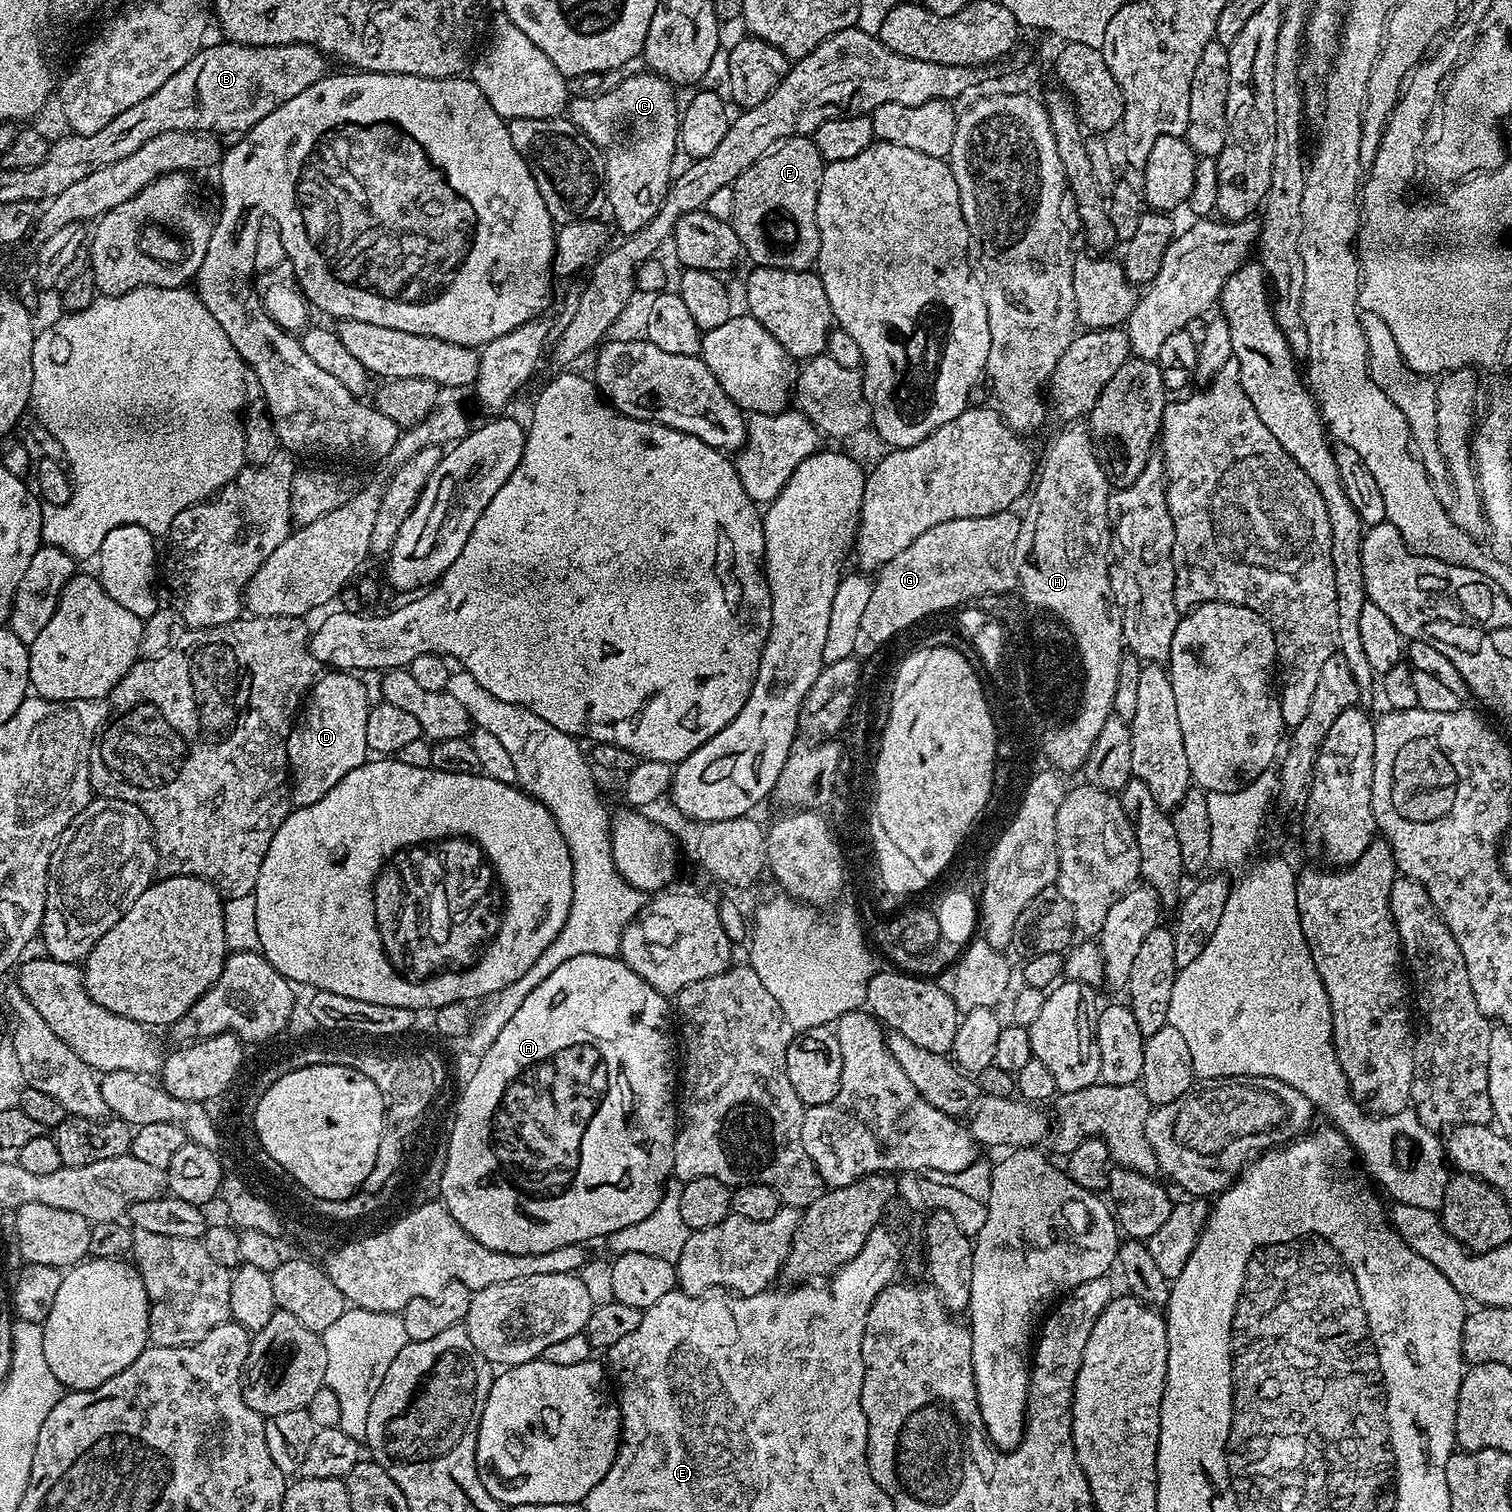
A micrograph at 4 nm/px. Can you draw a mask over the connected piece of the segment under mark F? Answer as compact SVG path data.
M791 136L788 140L781 140L765 156L758 158L758 162L742 170L740 177L732 183L734 210L730 223L738 234L743 255L749 256L753 260L751 262L753 265L795 272L815 269L816 259L820 253L816 207L825 163L826 161L818 154L815 139L807 136Z

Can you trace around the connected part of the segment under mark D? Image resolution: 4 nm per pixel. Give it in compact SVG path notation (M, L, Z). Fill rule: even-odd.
M328 670L312 685L288 739L288 770L292 808L326 798L350 770L369 759L366 718L370 699L362 681L348 670Z

